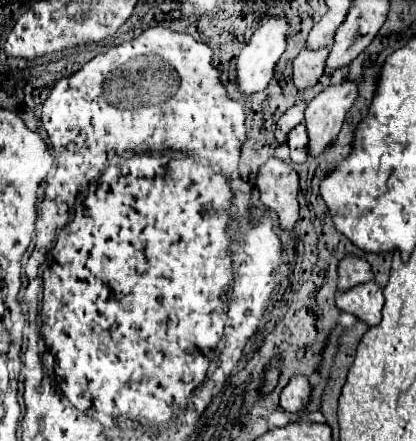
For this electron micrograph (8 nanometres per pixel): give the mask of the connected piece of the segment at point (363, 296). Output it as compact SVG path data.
M366 282L348 292L338 292L336 304L344 312L358 316L358 320L366 322L368 326L378 326L382 320L380 310L384 306L384 294L376 282Z

